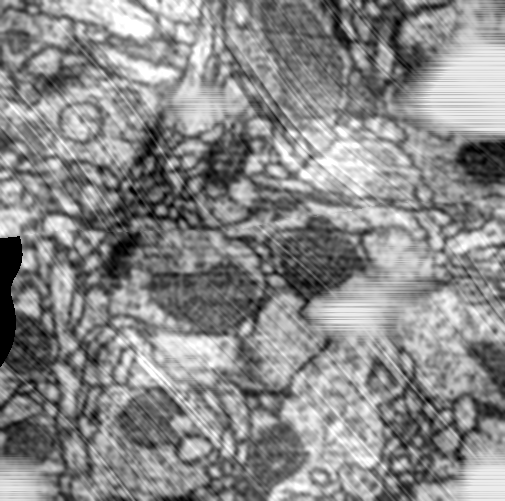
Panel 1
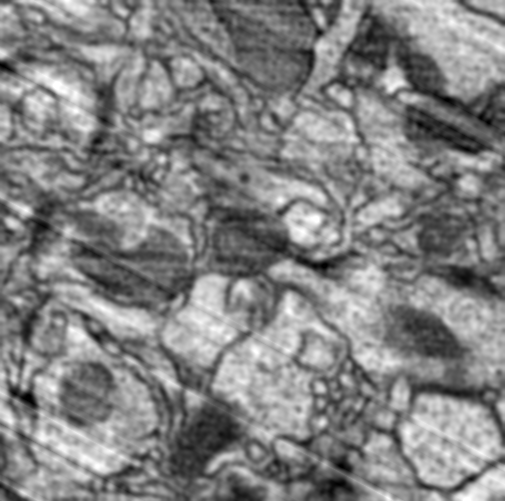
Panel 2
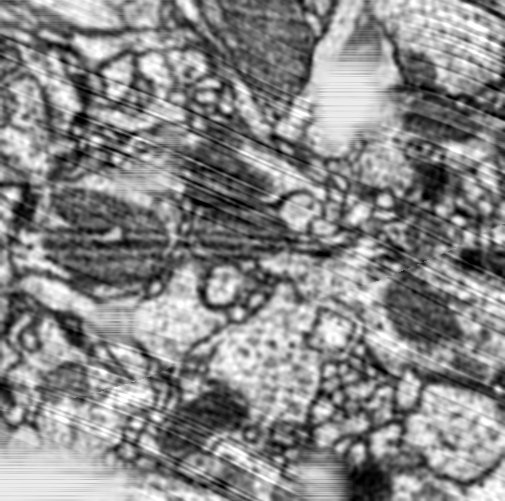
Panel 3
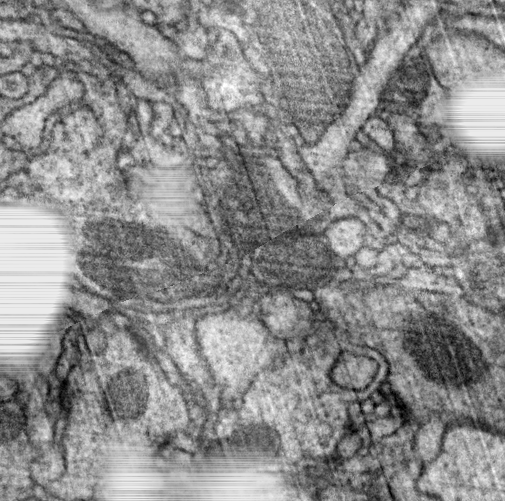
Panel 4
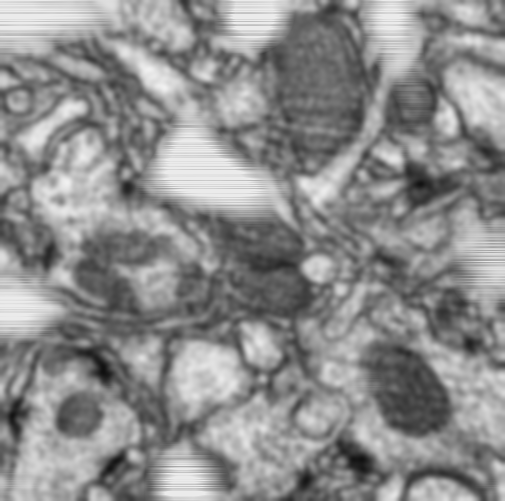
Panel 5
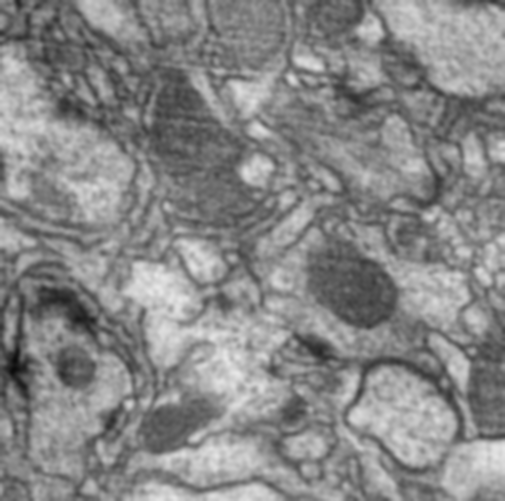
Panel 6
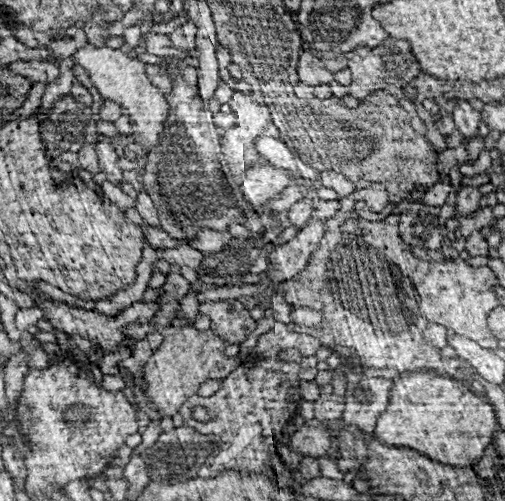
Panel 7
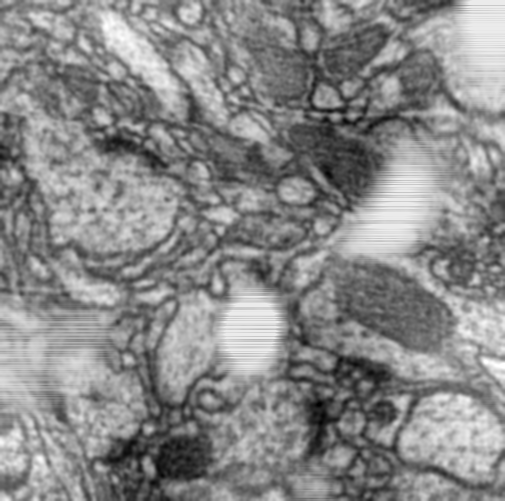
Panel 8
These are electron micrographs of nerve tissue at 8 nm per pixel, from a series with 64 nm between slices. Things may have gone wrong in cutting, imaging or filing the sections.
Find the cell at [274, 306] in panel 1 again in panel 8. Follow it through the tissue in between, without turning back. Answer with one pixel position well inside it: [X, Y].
[193, 343]

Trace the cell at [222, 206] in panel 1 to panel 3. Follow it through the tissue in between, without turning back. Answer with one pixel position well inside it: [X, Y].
[165, 182]

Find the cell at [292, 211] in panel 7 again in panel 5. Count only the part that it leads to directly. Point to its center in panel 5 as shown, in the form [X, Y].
[341, 289]

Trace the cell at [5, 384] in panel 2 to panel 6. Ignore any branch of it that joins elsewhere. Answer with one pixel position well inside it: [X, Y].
[4, 426]

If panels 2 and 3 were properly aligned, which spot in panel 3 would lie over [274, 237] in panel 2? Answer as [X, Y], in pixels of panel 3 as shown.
[270, 225]

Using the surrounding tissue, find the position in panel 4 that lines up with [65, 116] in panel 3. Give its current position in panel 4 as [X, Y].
[112, 147]

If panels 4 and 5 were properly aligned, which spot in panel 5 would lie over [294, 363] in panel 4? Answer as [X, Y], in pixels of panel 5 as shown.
[261, 396]

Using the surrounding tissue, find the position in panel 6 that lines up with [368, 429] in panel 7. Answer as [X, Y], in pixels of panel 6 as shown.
[340, 418]

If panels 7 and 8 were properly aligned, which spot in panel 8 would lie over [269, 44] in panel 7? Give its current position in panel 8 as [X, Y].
[283, 75]

